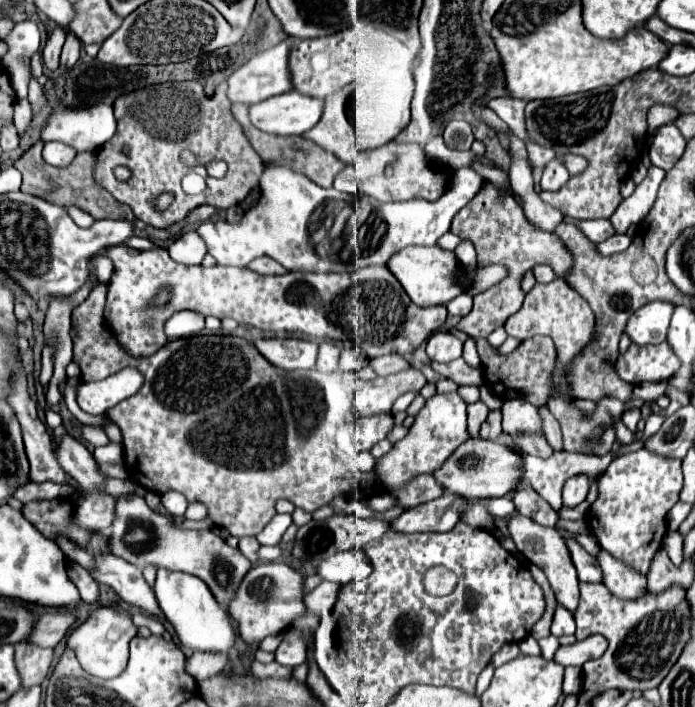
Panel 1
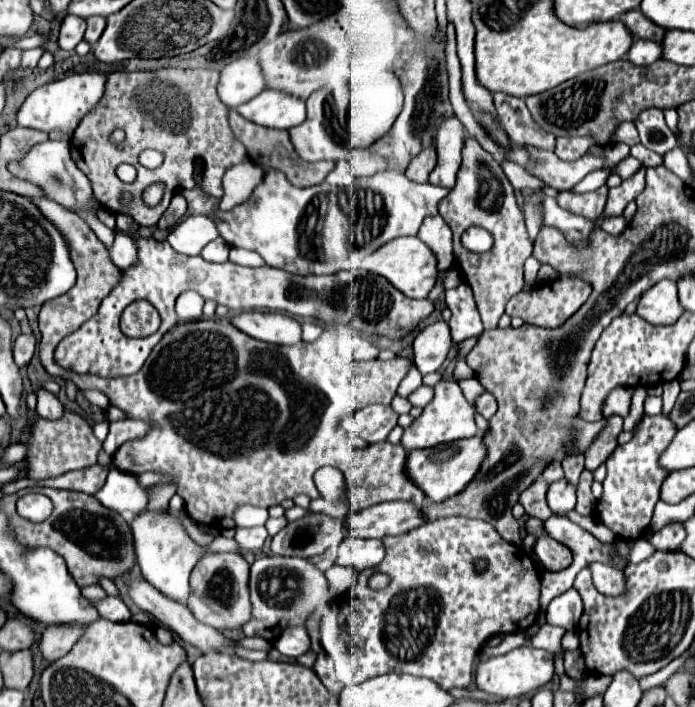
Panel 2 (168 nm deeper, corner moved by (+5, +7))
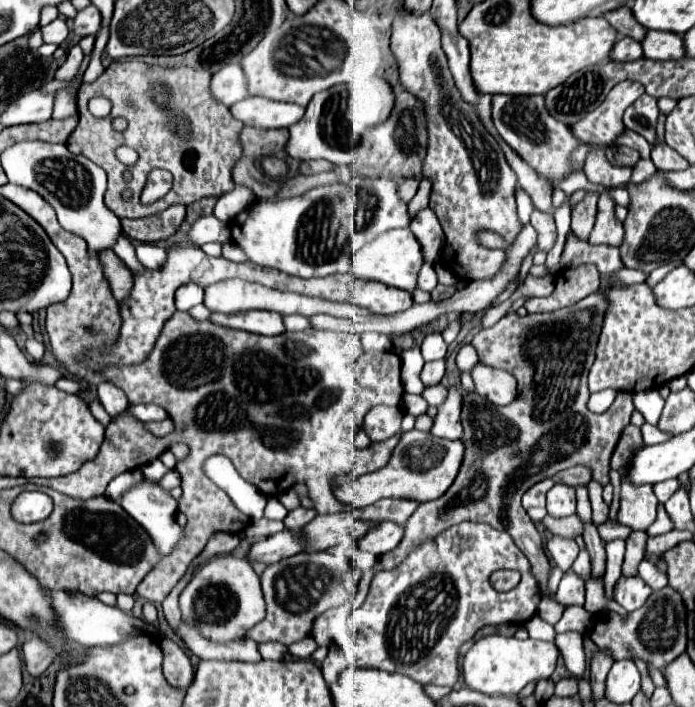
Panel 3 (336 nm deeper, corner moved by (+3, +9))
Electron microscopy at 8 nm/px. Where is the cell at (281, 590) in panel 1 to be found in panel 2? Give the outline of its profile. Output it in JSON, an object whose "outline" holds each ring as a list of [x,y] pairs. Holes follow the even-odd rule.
{"outline":[[[261,557],[251,565],[251,603],[253,603],[253,619],[245,623],[241,629],[245,637],[263,637],[267,641],[275,641],[287,627],[297,627],[307,621],[307,617],[317,609],[321,601],[329,597],[329,583],[325,573],[303,557]]]}

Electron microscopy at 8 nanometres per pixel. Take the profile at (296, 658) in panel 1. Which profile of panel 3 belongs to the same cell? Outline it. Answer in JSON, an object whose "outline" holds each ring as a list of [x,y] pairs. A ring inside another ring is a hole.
{"outline":[[[305,637],[303,641],[291,643],[287,649],[289,649],[289,653],[291,653],[293,657],[297,657],[297,659],[309,659],[311,653],[317,649],[317,643],[315,643],[313,637]]]}

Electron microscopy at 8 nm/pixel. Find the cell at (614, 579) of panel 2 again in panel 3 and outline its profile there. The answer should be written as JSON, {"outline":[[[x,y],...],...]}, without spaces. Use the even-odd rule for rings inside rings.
{"outline":[[[619,577],[619,581],[613,587],[613,599],[627,611],[639,609],[651,593],[651,587],[639,577]]]}

